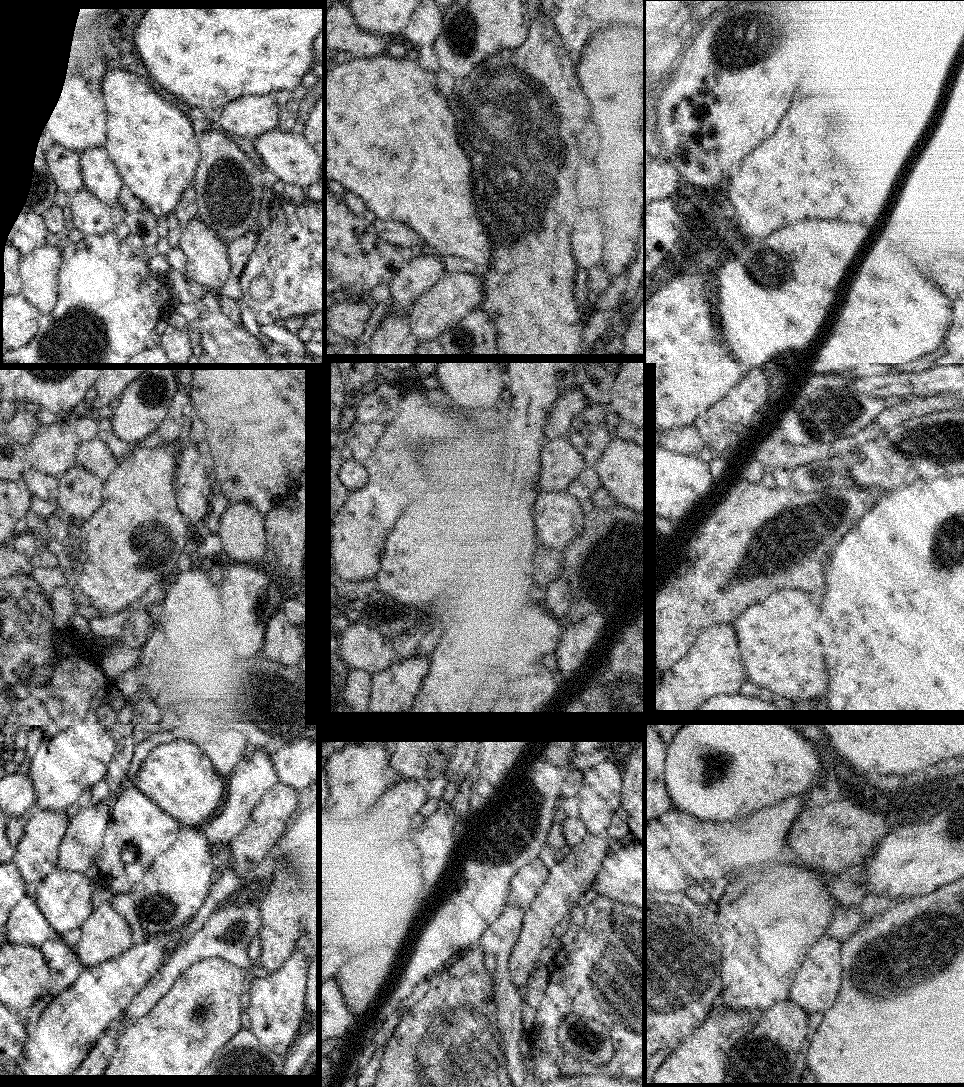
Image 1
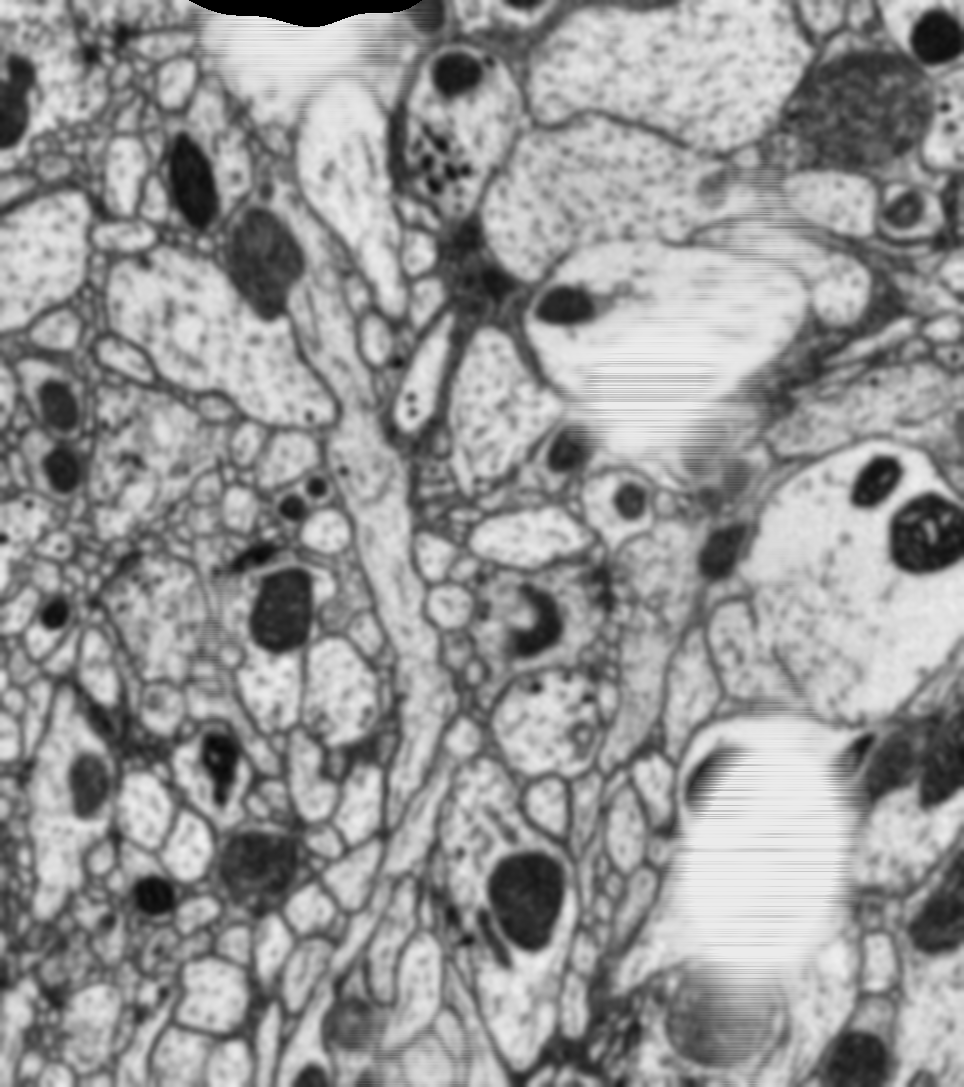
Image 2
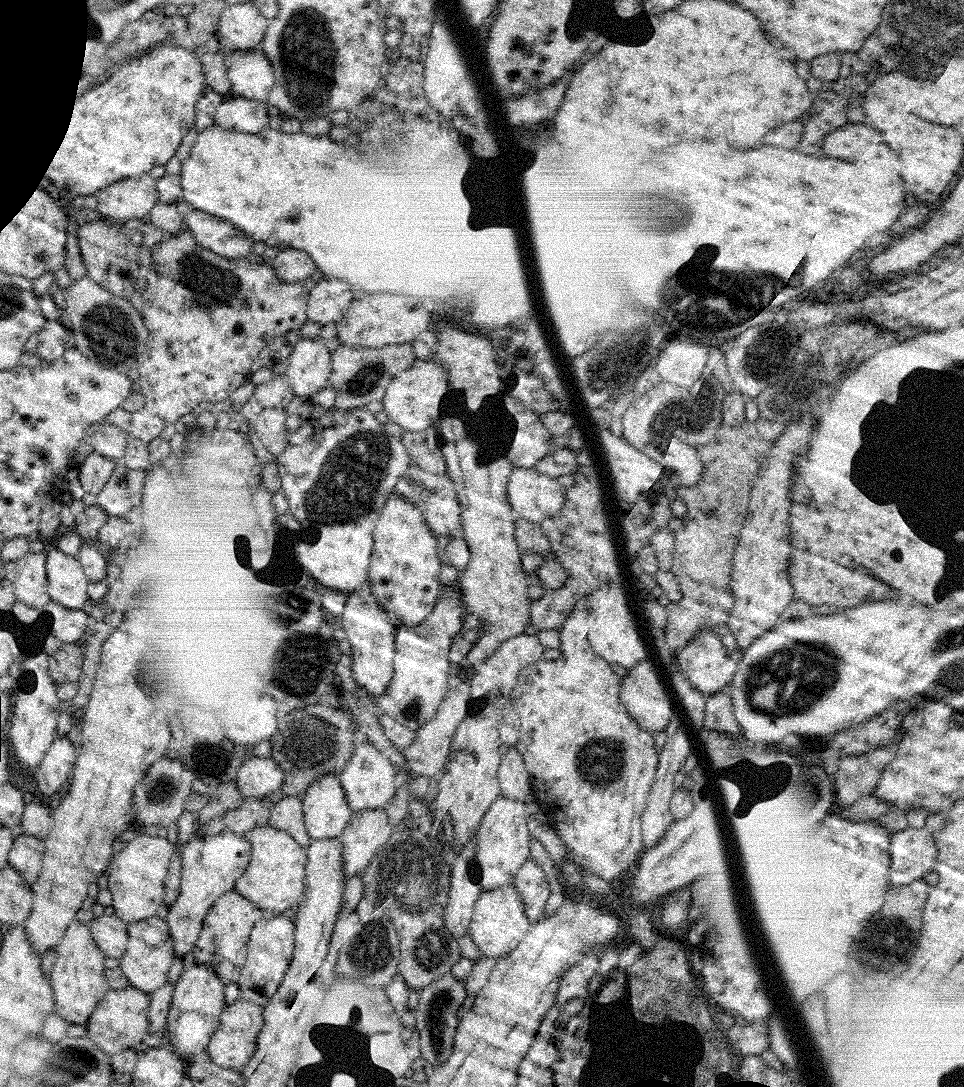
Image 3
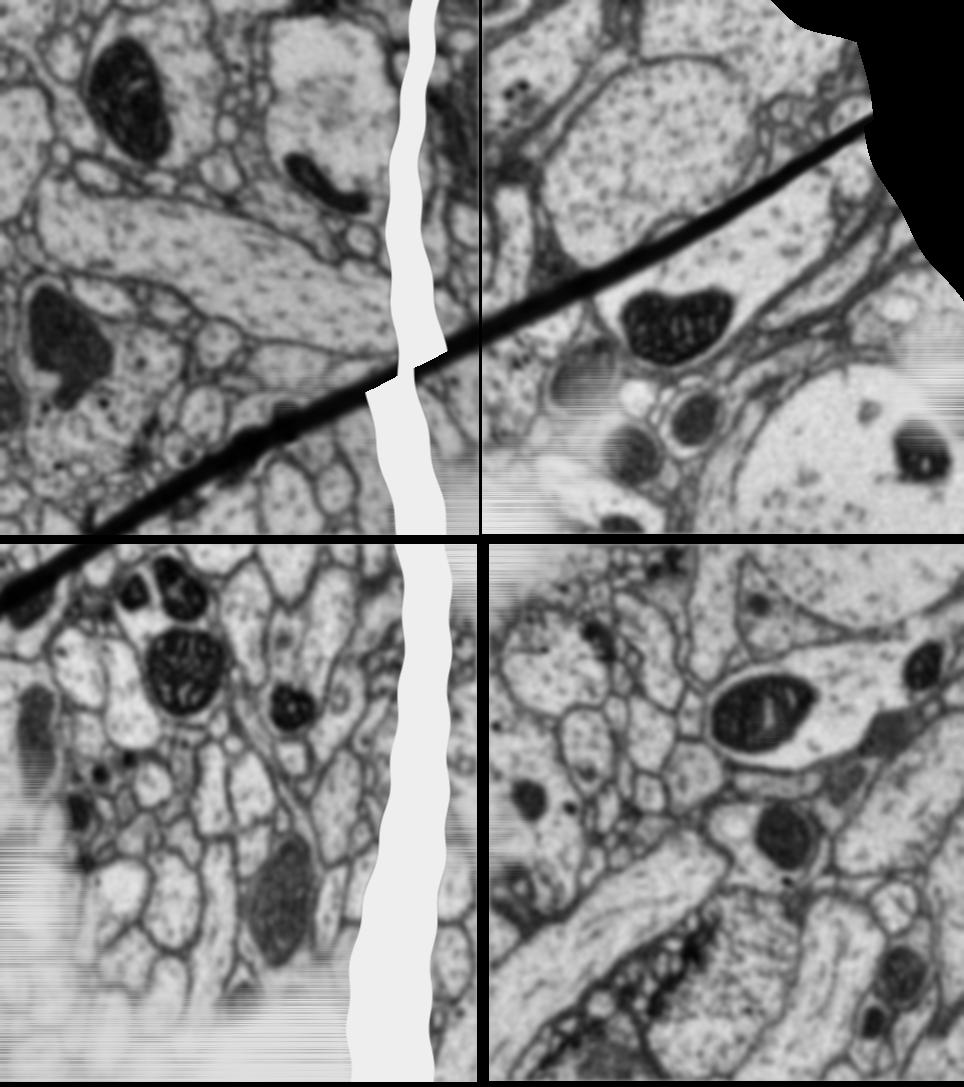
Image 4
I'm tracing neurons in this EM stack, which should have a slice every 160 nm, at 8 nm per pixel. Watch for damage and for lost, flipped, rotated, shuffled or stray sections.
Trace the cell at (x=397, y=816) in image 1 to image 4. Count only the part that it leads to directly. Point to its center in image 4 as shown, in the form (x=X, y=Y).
(x=333, y=810)

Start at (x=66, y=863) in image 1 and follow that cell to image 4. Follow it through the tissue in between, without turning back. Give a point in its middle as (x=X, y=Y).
(x=114, y=896)

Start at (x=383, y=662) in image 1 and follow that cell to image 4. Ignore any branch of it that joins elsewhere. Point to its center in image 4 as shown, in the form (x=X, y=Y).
(x=246, y=606)

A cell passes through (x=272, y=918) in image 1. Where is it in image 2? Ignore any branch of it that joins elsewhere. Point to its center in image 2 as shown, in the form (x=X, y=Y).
(x=354, y=1028)

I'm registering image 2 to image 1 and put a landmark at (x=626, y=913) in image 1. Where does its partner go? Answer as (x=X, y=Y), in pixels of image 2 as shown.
(x=676, y=961)

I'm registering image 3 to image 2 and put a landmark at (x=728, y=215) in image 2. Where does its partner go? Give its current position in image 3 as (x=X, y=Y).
(x=794, y=120)

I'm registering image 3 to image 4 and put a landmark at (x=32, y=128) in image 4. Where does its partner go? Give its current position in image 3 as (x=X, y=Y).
(x=203, y=83)

